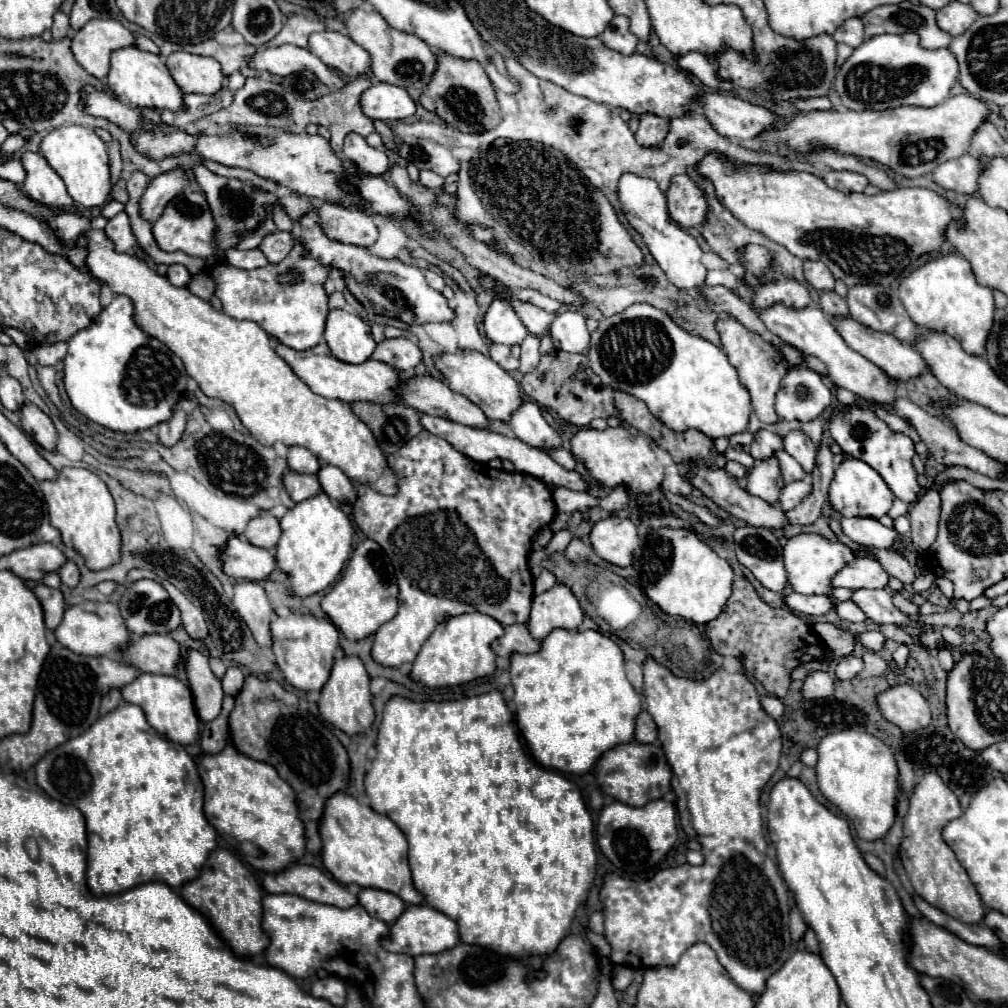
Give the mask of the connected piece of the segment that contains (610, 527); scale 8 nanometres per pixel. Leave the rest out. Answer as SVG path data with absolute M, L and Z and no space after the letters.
M608 516L594 524L590 540L594 552L614 566L630 566L634 560L634 550L640 544L634 520L620 516Z

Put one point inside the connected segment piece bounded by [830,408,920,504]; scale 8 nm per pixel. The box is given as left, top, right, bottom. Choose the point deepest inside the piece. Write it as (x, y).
(861, 434)

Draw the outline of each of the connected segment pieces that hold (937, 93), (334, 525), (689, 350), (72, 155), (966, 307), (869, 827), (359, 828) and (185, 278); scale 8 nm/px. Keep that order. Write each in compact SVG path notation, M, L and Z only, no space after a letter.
M914 32L896 36L880 34L864 40L850 58L840 66L834 80L836 90L850 110L886 110L896 106L924 106L942 104L954 82L958 80L958 62L948 48L926 50L920 46Z
M318 492L290 508L280 520L280 526L282 538L276 546L276 562L278 568L290 576L292 592L296 596L310 596L328 588L338 578L352 552L354 526L350 518L342 512L342 508L334 506L324 492Z
M634 304L622 314L602 320L598 330L592 332L588 360L592 370L602 378L602 384L614 390L624 390L634 398L646 402L648 410L674 432L684 432L688 428L694 428L714 440L720 436L732 436L744 432L748 428L748 416L752 412L750 394L740 384L738 372L728 362L724 350L710 344L708 340L684 332L662 310L654 306Z
M62 126L48 132L40 142L40 154L54 168L54 172L64 180L68 194L76 204L84 208L100 208L108 202L112 184L108 170L106 144L94 134L92 128L84 126Z
M938 254L936 258L928 260L920 268L912 270L906 278L902 278L898 292L908 316L916 326L950 332L950 336L954 336L962 344L964 352L984 356L986 338L994 318L994 298L990 288L978 284L968 260L962 254Z
M834 732L818 744L816 778L820 792L846 818L852 818L854 830L862 840L880 840L892 828L896 818L896 760L890 748L868 732Z
M338 792L326 802L320 836L324 866L338 882L386 890L400 896L406 904L424 904L424 896L412 884L406 836L388 816L382 816L370 806L360 804L356 798Z
M172 264L172 266L168 266L166 278L168 278L170 284L174 284L174 286L188 286L188 282L190 282L190 272L188 272L182 264Z

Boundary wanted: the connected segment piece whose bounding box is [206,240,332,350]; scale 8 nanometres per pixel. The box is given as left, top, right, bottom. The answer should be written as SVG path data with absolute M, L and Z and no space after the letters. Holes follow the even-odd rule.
M302 240L294 242L292 252L278 264L268 264L264 268L242 270L226 262L214 262L206 272L216 282L216 296L222 302L222 312L236 320L252 320L280 344L294 350L308 350L322 342L326 316L328 316L328 294L324 292L324 282L328 280L332 268L318 264L318 260L306 256ZM286 270L298 270L302 280L298 284L278 284L278 276Z

